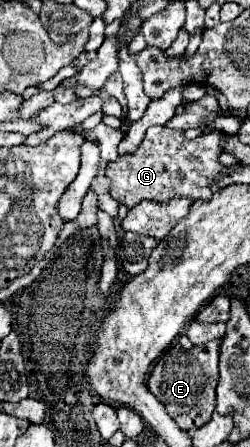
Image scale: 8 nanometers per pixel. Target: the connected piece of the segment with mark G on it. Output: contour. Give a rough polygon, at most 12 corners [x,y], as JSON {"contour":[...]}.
{"contour":[[164,125],[108,163],[110,195],[210,199],[220,133],[182,137]]}

